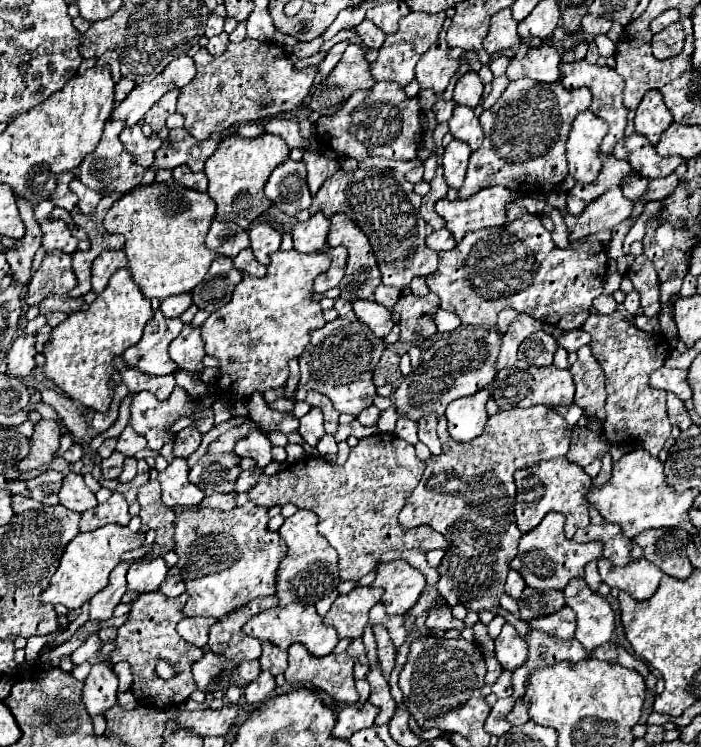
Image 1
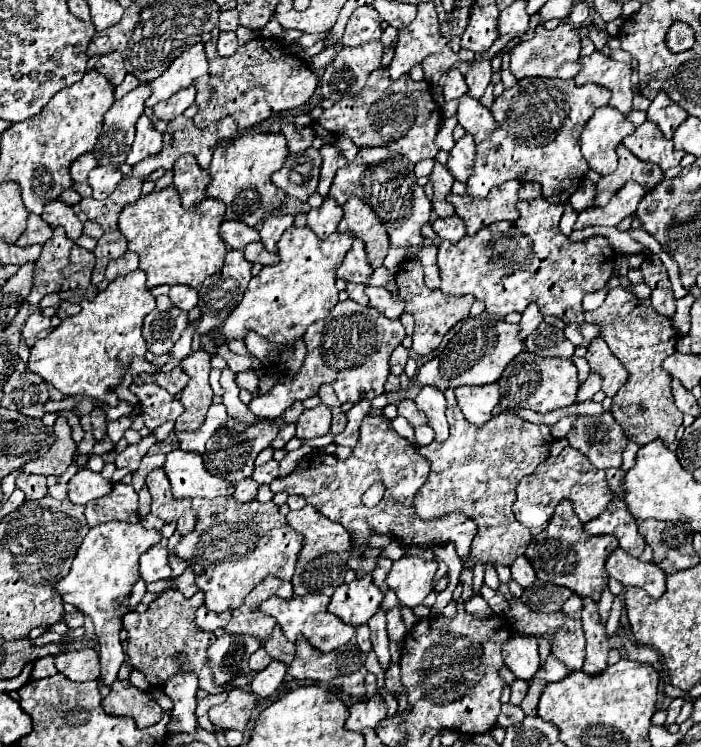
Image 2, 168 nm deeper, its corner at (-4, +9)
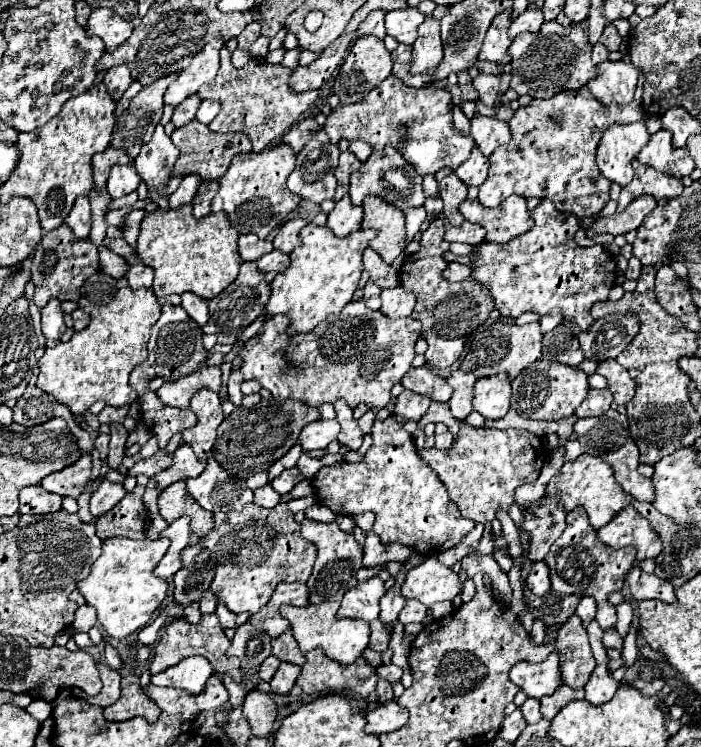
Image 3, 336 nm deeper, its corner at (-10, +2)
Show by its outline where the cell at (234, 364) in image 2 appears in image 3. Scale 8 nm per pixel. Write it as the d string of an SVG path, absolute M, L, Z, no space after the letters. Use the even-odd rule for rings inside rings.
M361 299L347 303L339 315L327 317L327 321L323 321L319 327L309 333L299 333L299 337L287 337L287 333L283 333L285 327L287 317L273 317L259 329L255 339L247 341L239 349L237 355L243 359L241 373L243 379L257 379L275 399L295 399L309 407L345 399L349 407L365 403L369 409L383 409L391 401L391 387L401 381L407 369L411 369L411 361L415 357L413 347L421 335L421 325L413 317L401 317L395 321L387 319L381 311L367 309Z

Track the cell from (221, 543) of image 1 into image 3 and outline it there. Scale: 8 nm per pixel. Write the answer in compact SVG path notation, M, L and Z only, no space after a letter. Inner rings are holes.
M249 503L239 513L215 513L213 529L201 541L201 549L209 551L215 571L209 591L231 613L257 613L281 581L305 583L317 557L315 545L299 535L299 523L295 523L285 503L273 509Z

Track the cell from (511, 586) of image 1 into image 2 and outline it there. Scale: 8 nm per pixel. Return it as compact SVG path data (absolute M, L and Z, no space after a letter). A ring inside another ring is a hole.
M519 556L513 564L511 564L511 574L513 574L513 580L517 580L523 588L525 586L531 586L535 582L535 570L533 566L529 564L529 560L525 556Z

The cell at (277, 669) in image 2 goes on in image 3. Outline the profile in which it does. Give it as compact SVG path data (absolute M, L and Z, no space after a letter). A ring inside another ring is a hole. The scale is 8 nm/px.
M281 663L277 673L273 675L273 679L269 681L271 693L273 695L287 695L291 691L291 687L295 685L295 679L299 677L299 671L301 671L301 667L297 667L297 665Z

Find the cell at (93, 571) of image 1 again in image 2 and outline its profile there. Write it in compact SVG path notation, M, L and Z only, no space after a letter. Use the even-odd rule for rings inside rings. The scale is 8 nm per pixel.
M107 522L91 528L85 536L69 576L57 582L57 590L61 598L83 614L93 618L95 634L101 648L101 680L111 686L117 678L119 666L125 662L125 650L119 640L119 632L123 628L123 616L129 608L123 608L129 600L133 584L141 578L139 574L139 556L155 546L161 540L161 532L145 530L141 524L125 524L125 522Z

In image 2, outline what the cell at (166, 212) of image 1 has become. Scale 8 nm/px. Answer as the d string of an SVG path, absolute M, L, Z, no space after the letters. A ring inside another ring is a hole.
M169 186L127 204L119 216L119 230L129 240L129 250L137 252L141 258L139 268L147 274L147 288L159 284L187 284L199 288L205 278L221 270L225 264L227 244L219 236L223 220L225 204L221 200L205 198L191 208L183 208L175 186Z

